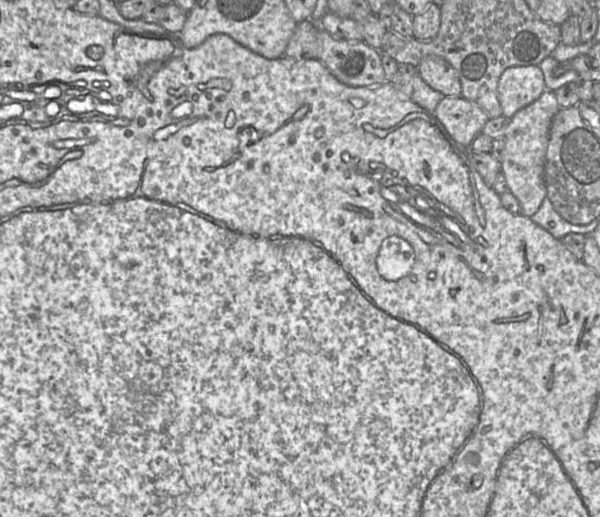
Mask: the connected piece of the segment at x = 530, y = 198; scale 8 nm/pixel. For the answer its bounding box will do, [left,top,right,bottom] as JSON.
[500,90,560,217]

